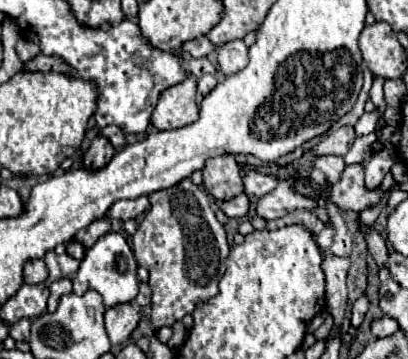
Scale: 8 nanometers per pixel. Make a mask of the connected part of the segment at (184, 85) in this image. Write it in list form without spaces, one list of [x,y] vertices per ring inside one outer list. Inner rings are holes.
[[[193,75],[165,89],[151,117],[153,127],[157,127],[159,131],[165,131],[165,129],[179,129],[195,123],[199,119],[195,89],[197,89],[197,79]]]

